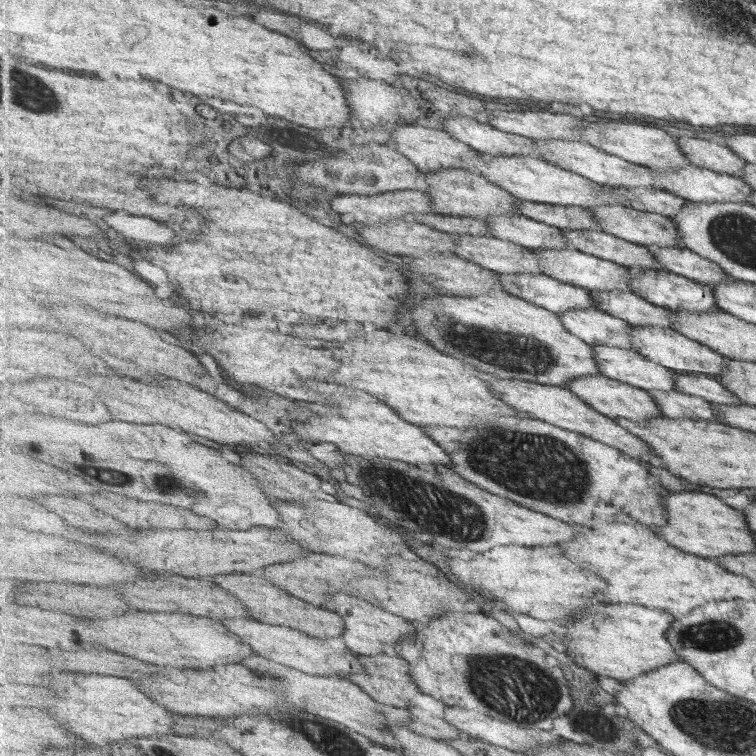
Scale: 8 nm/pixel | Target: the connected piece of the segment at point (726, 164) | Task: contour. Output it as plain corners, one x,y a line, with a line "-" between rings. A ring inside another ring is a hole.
679,134
678,143
693,165
704,166
721,174
739,176
748,164
727,145
691,138
687,134

